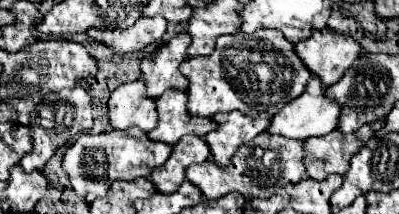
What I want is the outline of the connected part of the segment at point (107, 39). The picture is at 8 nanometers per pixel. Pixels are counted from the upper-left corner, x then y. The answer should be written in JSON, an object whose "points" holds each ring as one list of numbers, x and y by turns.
{"points":[[139,18,133,26,125,30,95,30,91,28,87,34,97,42,111,46,115,52,125,54,133,50,143,50,147,44,161,42,167,32,167,22,163,18]]}

